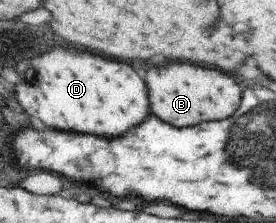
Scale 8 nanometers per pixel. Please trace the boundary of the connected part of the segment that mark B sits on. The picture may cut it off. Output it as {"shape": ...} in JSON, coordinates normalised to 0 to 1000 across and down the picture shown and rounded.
{"shape":[[[609,283],[609,300],[536,309],[529,390],[543,435],[543,507],[630,570],[812,534],[841,516],[870,462],[870,399],[841,363],[841,345],[783,309],[739,309],[688,283]]]}

